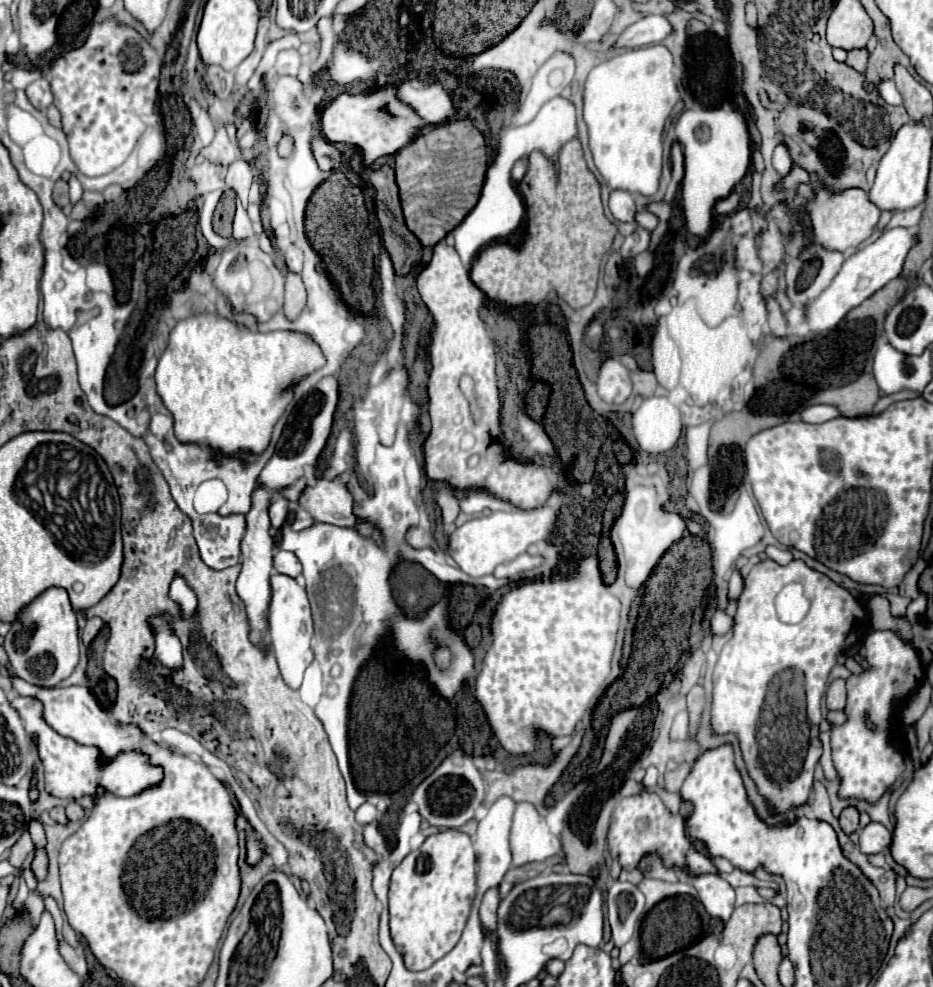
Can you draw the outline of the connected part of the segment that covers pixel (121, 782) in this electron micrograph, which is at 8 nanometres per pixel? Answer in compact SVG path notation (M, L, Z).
M16 697L12 701L12 707L20 713L26 733L36 739L38 745L38 757L44 763L44 779L46 779L46 791L54 797L66 797L66 799L80 799L84 795L96 797L98 787L102 787L106 793L112 793L116 797L132 797L140 795L142 791L150 787L158 787L164 779L164 769L160 765L150 763L150 757L140 751L120 751L114 759L104 759L100 749L80 745L68 737L58 735L54 729L46 725L42 719L42 703L34 701L30 697Z

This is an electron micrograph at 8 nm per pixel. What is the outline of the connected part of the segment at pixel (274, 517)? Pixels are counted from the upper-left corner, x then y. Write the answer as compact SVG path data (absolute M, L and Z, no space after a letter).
M274 499L268 507L268 517L270 517L270 523L274 529L280 529L284 519L286 519L286 513L288 513L288 501L286 499Z

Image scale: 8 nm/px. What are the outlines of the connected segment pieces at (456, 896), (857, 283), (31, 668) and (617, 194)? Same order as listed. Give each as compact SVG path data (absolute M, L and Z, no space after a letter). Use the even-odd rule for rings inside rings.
M446 829L434 835L428 835L426 841L410 851L400 865L392 871L390 879L390 935L396 947L400 947L406 969L422 971L442 959L460 939L466 919L470 915L470 907L476 895L476 855L472 849L472 841L466 833L456 829Z
M896 227L886 231L878 241L870 243L868 247L856 251L854 255L846 257L842 269L838 271L838 275L834 277L834 281L814 299L808 303L808 321L810 321L810 329L818 331L818 333L828 333L830 329L836 329L836 325L844 319L844 315L860 305L864 299L868 299L870 295L874 295L880 287L884 287L890 279L898 277L902 273L902 263L904 257L910 249L910 245L914 245L916 241L916 233Z
M46 589L36 597L12 623L10 633L4 639L4 649L8 653L14 673L40 687L56 687L66 677L72 675L78 665L78 625L76 613L70 607L68 593L64 589Z
M614 189L610 193L610 211L616 221L634 221L636 205L634 205L632 195L628 191Z

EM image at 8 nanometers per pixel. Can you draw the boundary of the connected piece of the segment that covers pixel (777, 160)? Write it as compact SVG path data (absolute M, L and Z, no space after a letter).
M784 141L774 149L772 163L774 163L774 169L778 171L780 177L784 177L784 175L790 171L790 167L792 167L792 159L790 159L790 149L788 149L788 145L786 145Z

